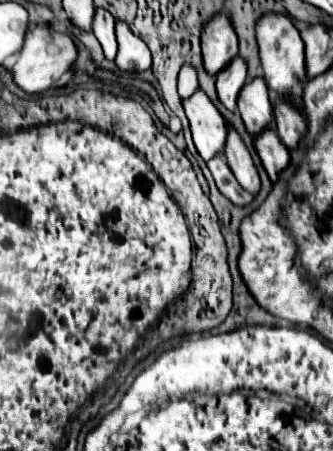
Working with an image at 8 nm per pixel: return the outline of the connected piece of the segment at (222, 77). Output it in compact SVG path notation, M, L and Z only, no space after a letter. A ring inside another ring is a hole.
M236 55L232 63L228 63L228 67L216 73L218 97L230 111L236 111L236 99L244 83L246 83L246 63L240 55Z

